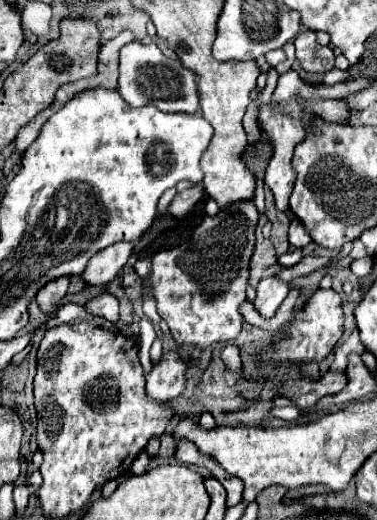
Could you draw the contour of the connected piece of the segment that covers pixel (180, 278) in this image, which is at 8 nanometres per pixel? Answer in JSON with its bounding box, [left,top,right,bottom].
[124,199,258,351]

